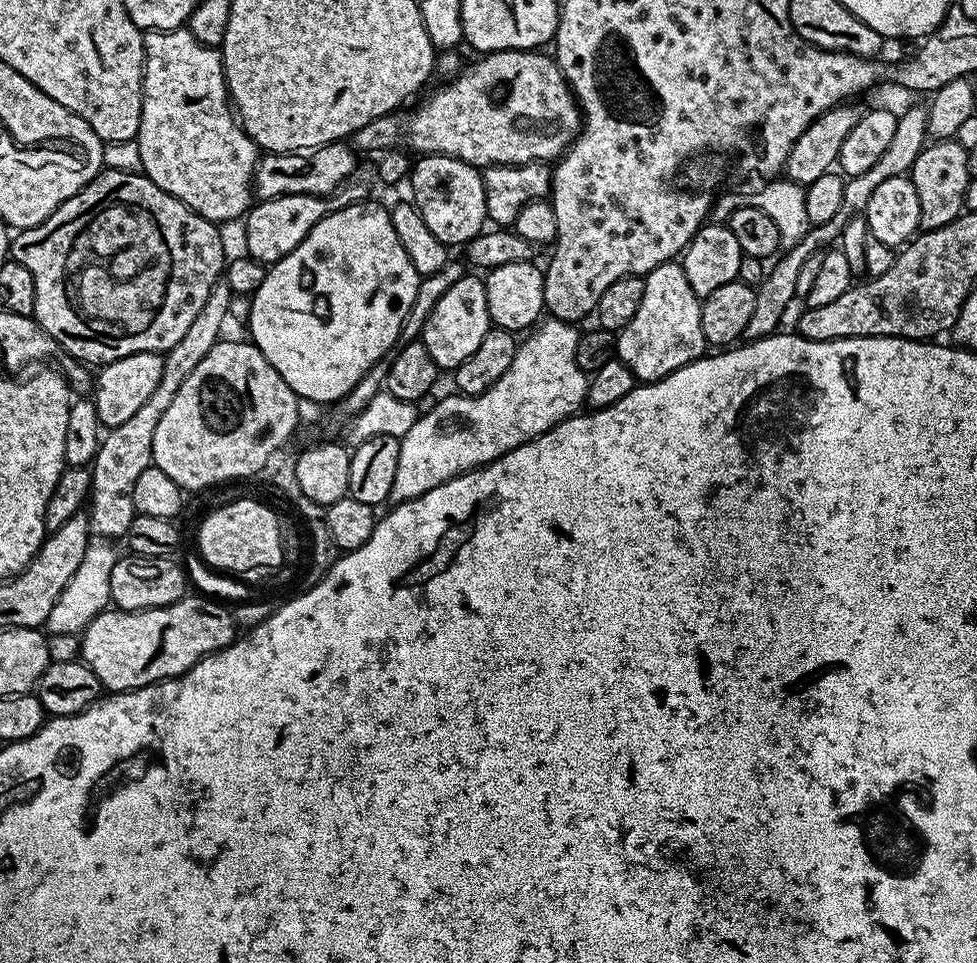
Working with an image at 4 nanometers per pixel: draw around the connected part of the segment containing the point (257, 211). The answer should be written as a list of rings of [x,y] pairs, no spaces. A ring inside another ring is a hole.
[[[279,196],[273,200],[260,200],[253,203],[247,213],[244,224],[244,244],[247,255],[260,260],[266,266],[271,266],[281,260],[290,250],[294,250],[310,234],[310,230],[321,218],[330,211],[329,201],[322,196]],[[248,220],[248,221],[247,221]]]

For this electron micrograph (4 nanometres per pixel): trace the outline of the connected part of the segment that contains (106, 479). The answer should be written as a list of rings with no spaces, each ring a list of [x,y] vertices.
[[[227,278],[217,280],[212,287],[210,298],[206,298],[202,310],[198,310],[198,318],[194,318],[193,324],[186,329],[186,334],[182,334],[181,340],[169,352],[163,353],[162,378],[150,393],[150,398],[146,398],[146,403],[127,422],[122,422],[122,426],[107,429],[106,435],[101,439],[98,454],[90,465],[92,469],[90,519],[93,537],[127,537],[130,522],[138,514],[134,506],[134,482],[138,482],[142,470],[153,467],[154,430],[158,430],[158,421],[162,418],[162,414],[166,414],[170,402],[174,402],[174,394],[182,390],[182,382],[190,378],[194,366],[198,366],[198,362],[202,362],[202,358],[210,354],[213,346],[220,343],[222,339],[220,327],[226,322],[229,323],[228,311],[233,295]]]

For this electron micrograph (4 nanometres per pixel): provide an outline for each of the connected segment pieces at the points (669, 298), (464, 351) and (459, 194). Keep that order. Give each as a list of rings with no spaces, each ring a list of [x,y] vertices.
[[[669,262],[644,277],[642,306],[638,314],[616,337],[616,354],[637,381],[651,382],[670,375],[674,370],[699,360],[706,352],[702,334],[701,297],[690,290],[683,263]]]
[[[466,274],[442,298],[438,298],[438,306],[430,310],[430,318],[422,333],[422,342],[426,350],[430,350],[430,358],[434,358],[437,369],[454,370],[482,343],[482,334],[490,327],[488,307],[486,306],[486,290],[481,277]]]
[[[421,155],[420,160],[411,165],[412,180],[411,199],[416,209],[422,214],[426,226],[443,244],[449,246],[467,245],[468,241],[485,231],[488,211],[486,210],[486,194],[484,193],[484,177],[481,169],[471,164],[455,160],[449,156]]]

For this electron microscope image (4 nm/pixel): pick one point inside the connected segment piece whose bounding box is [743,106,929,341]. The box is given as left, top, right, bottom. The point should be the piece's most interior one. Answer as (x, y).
(774, 295)

